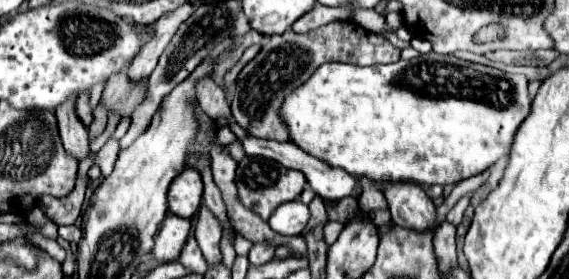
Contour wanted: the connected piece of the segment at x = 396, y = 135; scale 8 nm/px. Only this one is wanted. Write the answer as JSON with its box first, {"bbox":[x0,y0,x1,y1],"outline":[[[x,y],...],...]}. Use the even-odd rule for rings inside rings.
{"bbox":[282,53,532,187],"outline":[[[428,53],[428,55],[420,55],[416,59],[410,59],[410,61],[400,59],[400,61],[388,63],[388,65],[366,65],[366,67],[362,67],[362,65],[352,65],[352,63],[324,63],[304,85],[294,89],[294,93],[290,93],[286,97],[286,101],[282,105],[282,119],[290,127],[292,143],[296,143],[306,153],[330,163],[332,167],[346,169],[354,177],[366,175],[374,181],[380,181],[380,179],[386,179],[386,177],[392,179],[392,181],[412,179],[416,183],[446,187],[446,185],[456,185],[458,181],[468,179],[472,175],[480,175],[482,171],[492,167],[496,161],[506,157],[510,153],[510,145],[512,145],[512,137],[514,137],[516,129],[530,115],[530,103],[532,103],[532,99],[530,99],[530,93],[528,93],[528,79],[524,75],[504,73],[500,69],[470,63],[470,61],[462,61],[462,59],[456,59],[452,55]]]}

